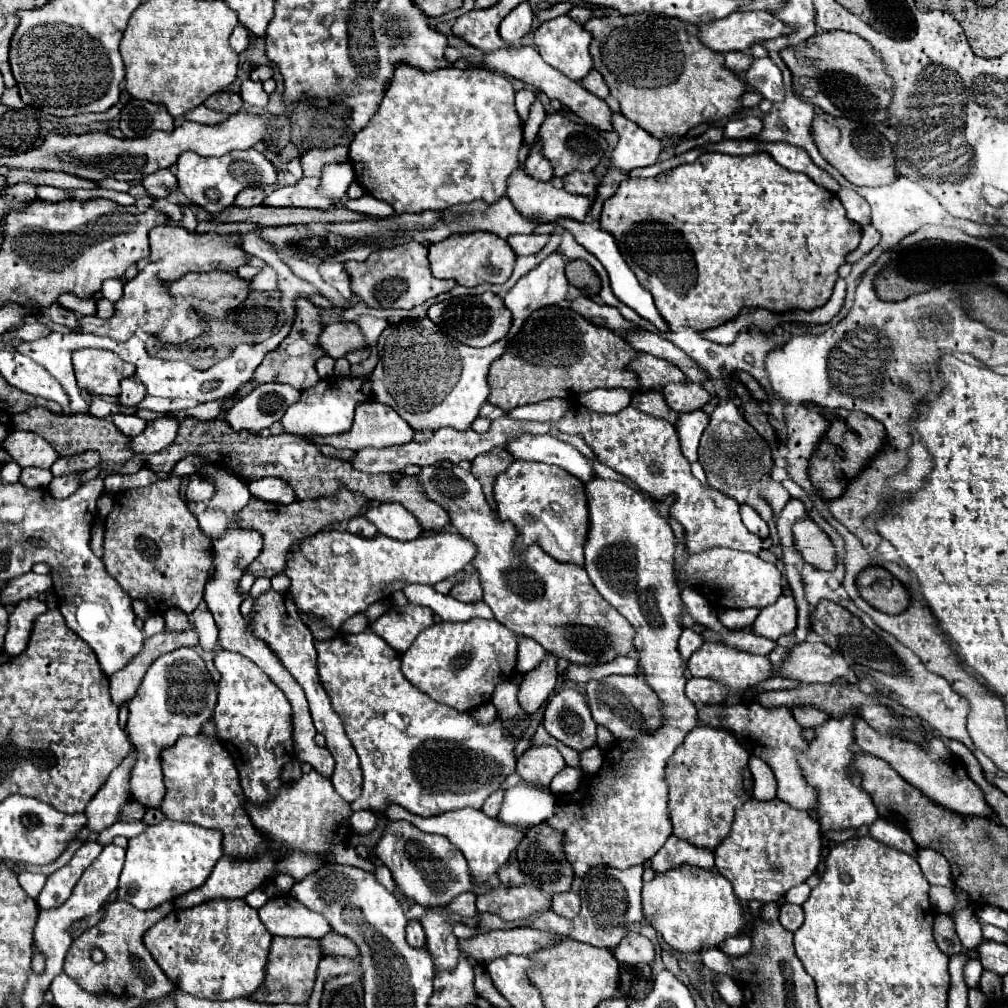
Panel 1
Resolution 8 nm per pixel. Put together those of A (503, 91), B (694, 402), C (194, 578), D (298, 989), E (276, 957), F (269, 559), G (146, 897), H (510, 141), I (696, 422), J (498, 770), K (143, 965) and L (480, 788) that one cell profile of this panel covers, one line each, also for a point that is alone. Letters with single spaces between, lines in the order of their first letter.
A H
B
C
D E
F
G
I
J L
K

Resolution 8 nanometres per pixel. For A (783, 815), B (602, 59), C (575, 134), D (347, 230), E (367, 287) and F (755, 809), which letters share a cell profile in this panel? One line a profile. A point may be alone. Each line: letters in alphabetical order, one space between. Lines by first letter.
A F
B
C
D
E

